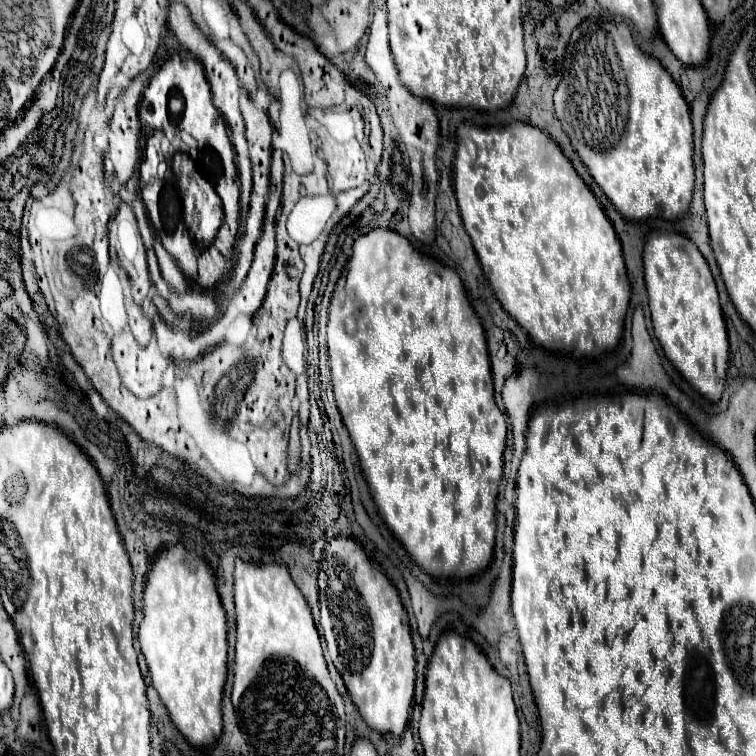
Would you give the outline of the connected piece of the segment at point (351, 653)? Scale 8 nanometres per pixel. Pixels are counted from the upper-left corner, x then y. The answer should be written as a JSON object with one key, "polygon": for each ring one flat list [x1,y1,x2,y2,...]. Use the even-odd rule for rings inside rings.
{"polygon":[[338,536,330,544,326,544,320,560,320,626,324,628,326,648,342,680,346,690,358,708,364,722,380,732,402,736,408,726,412,700,414,700,414,644,410,636,408,616,400,602,400,596,386,574,374,566,374,562,364,554,362,546,356,544,352,538]]}

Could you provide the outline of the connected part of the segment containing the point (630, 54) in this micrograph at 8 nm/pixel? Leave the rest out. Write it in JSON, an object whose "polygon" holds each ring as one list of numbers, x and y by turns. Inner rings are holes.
{"polygon":[[594,18,584,20,574,34,570,36,570,42,566,46,566,58,564,58,564,76,562,82,558,84,556,92,554,92,554,110,558,120,564,126,564,132,568,134,576,154,580,156,580,160,584,162,584,166,588,168,590,176,594,178,594,182,602,188,602,192,606,194,606,198,612,202,612,206,616,208,616,212,620,216,624,216,626,222,632,220,646,220,646,218,664,218,664,220,680,220,688,214,690,202,692,202,692,190,694,190,694,162,692,162,692,122,690,122,690,110,686,100,680,94,680,88,676,86,676,82,670,78,670,74,660,66,658,60,654,60,652,56,644,54,626,24,612,24,612,22,598,22]]}

